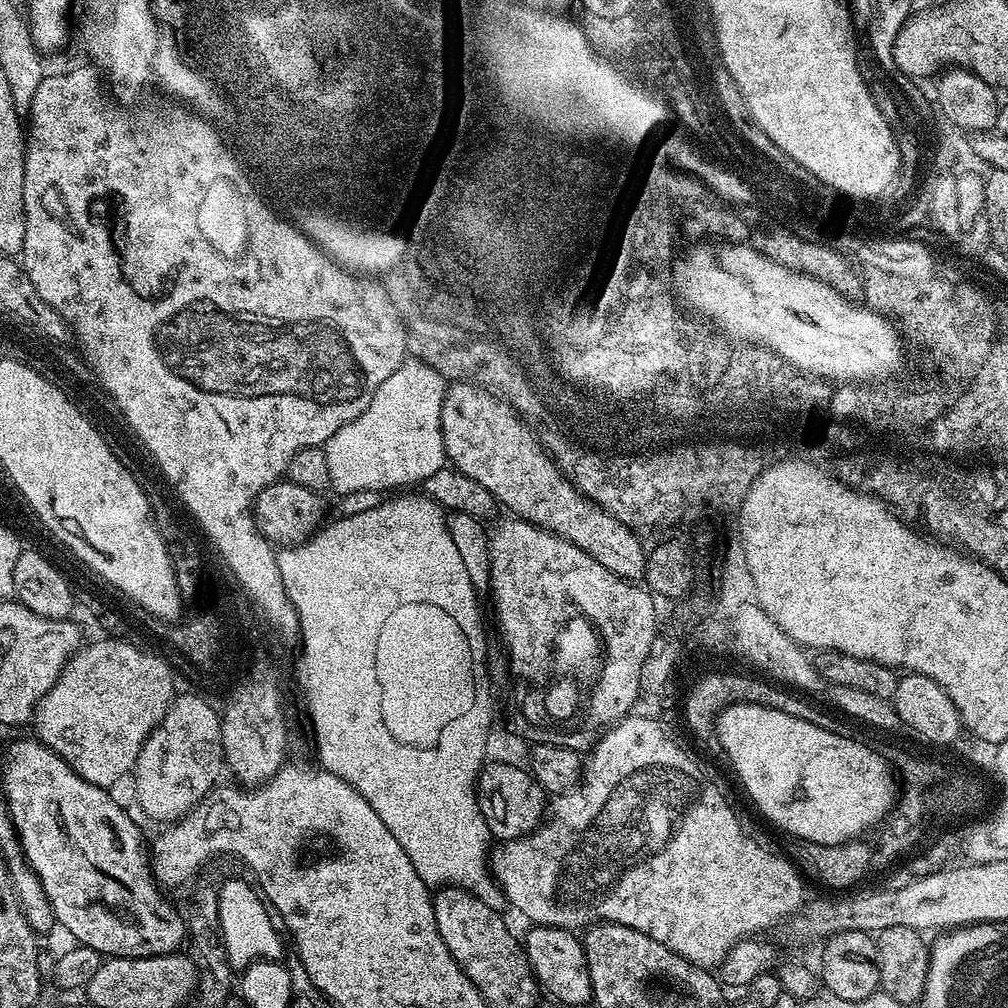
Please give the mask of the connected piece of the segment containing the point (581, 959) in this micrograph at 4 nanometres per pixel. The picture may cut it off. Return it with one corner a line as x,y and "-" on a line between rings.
537,924
529,929
522,936
522,947
539,987
543,991
545,988
554,999
564,1004
589,1003
592,1000
592,983
581,937
575,931
555,928
553,924

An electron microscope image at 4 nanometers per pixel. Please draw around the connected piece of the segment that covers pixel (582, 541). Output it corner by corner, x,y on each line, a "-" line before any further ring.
450,384
445,387
440,429
444,454
451,467
486,486
493,501
497,505
505,504
513,517
537,524
586,550
594,562
602,562
602,566
618,574
618,578
643,581
648,558
645,545
640,545
636,537
639,535
582,495
579,487
558,467
557,461
550,456
548,460
535,434
527,427
532,429
511,404
480,395
472,387
453,388

